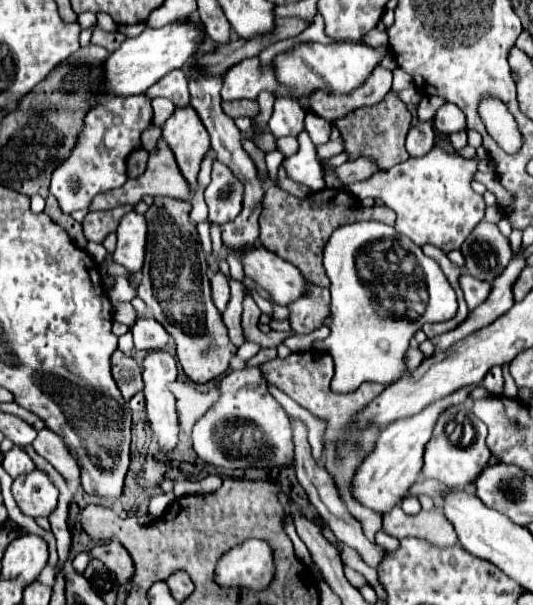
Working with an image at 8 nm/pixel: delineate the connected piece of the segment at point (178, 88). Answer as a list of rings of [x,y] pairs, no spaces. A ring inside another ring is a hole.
[[[182,69],[172,71],[166,75],[166,79],[160,79],[154,87],[146,91],[146,97],[156,99],[156,97],[166,97],[170,99],[176,107],[188,107],[190,105],[190,93],[188,93],[188,81]],[[164,83],[164,85],[158,85]]]

